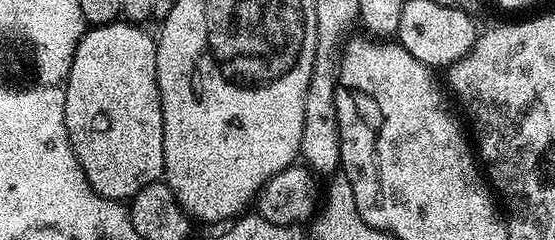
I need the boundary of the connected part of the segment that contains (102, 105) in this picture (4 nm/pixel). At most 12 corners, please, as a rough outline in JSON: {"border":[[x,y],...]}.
{"border":[[90,28],[65,81],[87,183],[128,202],[162,180],[157,43]]}

